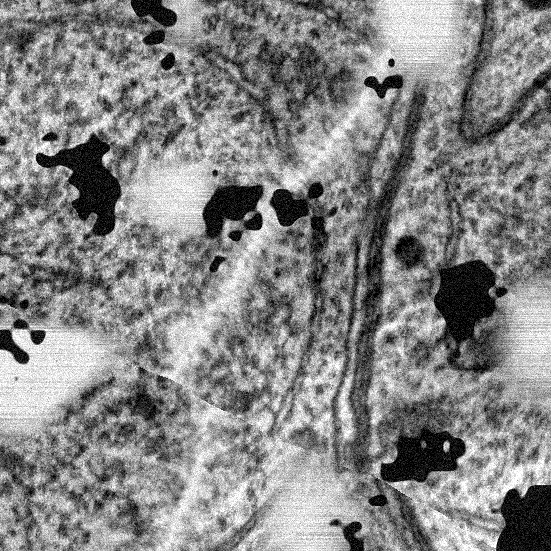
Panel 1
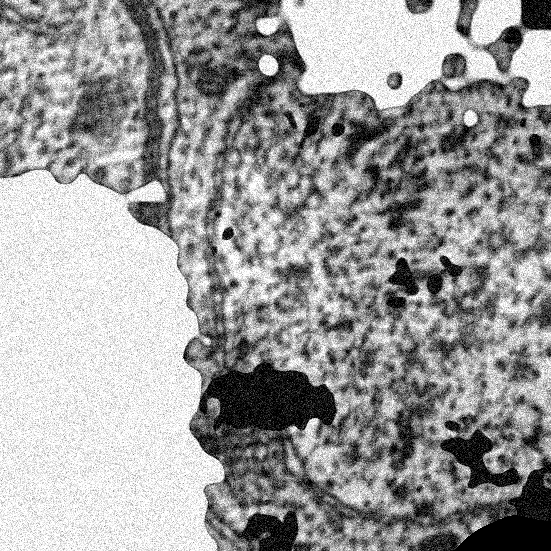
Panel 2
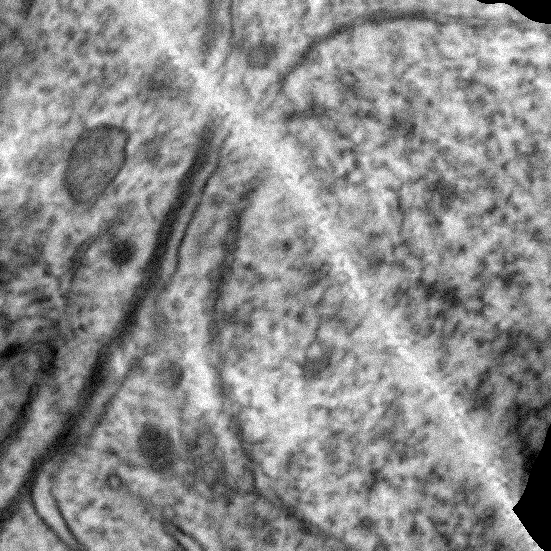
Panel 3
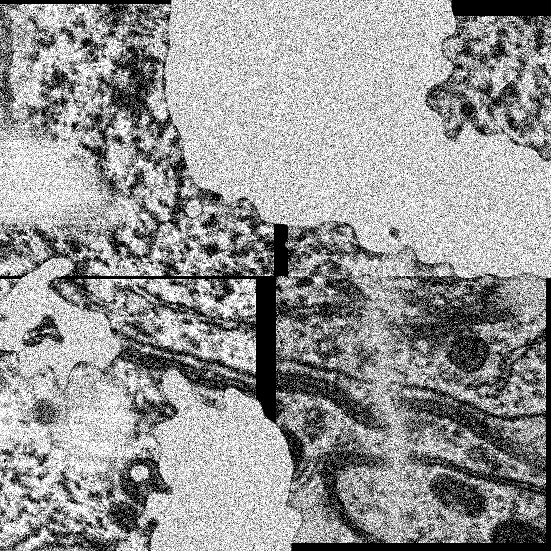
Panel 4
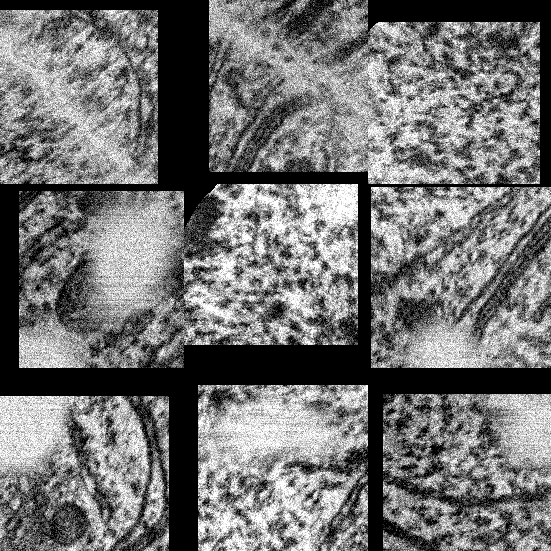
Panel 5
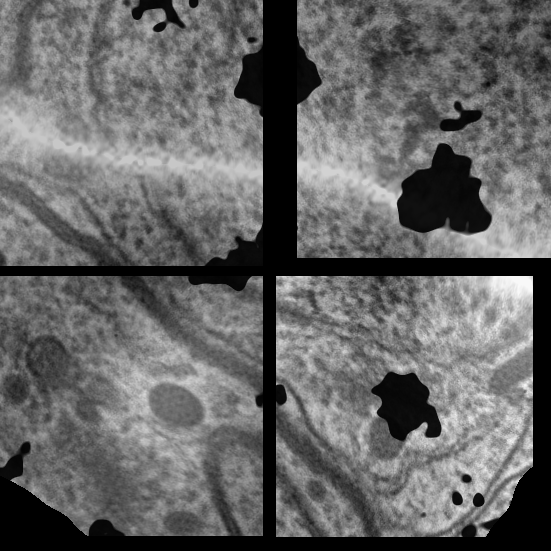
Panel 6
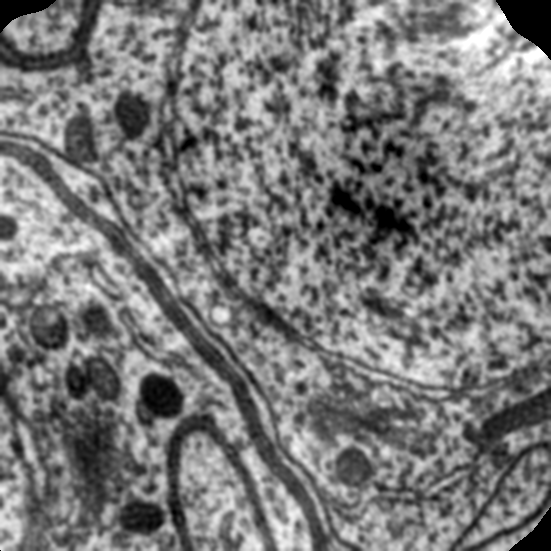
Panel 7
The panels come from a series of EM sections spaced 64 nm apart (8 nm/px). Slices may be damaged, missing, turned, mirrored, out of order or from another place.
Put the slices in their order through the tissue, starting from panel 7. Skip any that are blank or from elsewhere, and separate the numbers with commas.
7, 6, 4, 5, 2, 3, 1

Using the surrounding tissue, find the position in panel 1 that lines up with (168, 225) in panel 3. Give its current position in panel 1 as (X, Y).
(372, 278)

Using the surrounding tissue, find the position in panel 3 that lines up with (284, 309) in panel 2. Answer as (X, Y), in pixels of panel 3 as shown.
(306, 323)

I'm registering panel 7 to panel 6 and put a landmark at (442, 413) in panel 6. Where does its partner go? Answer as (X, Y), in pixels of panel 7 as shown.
(418, 456)

